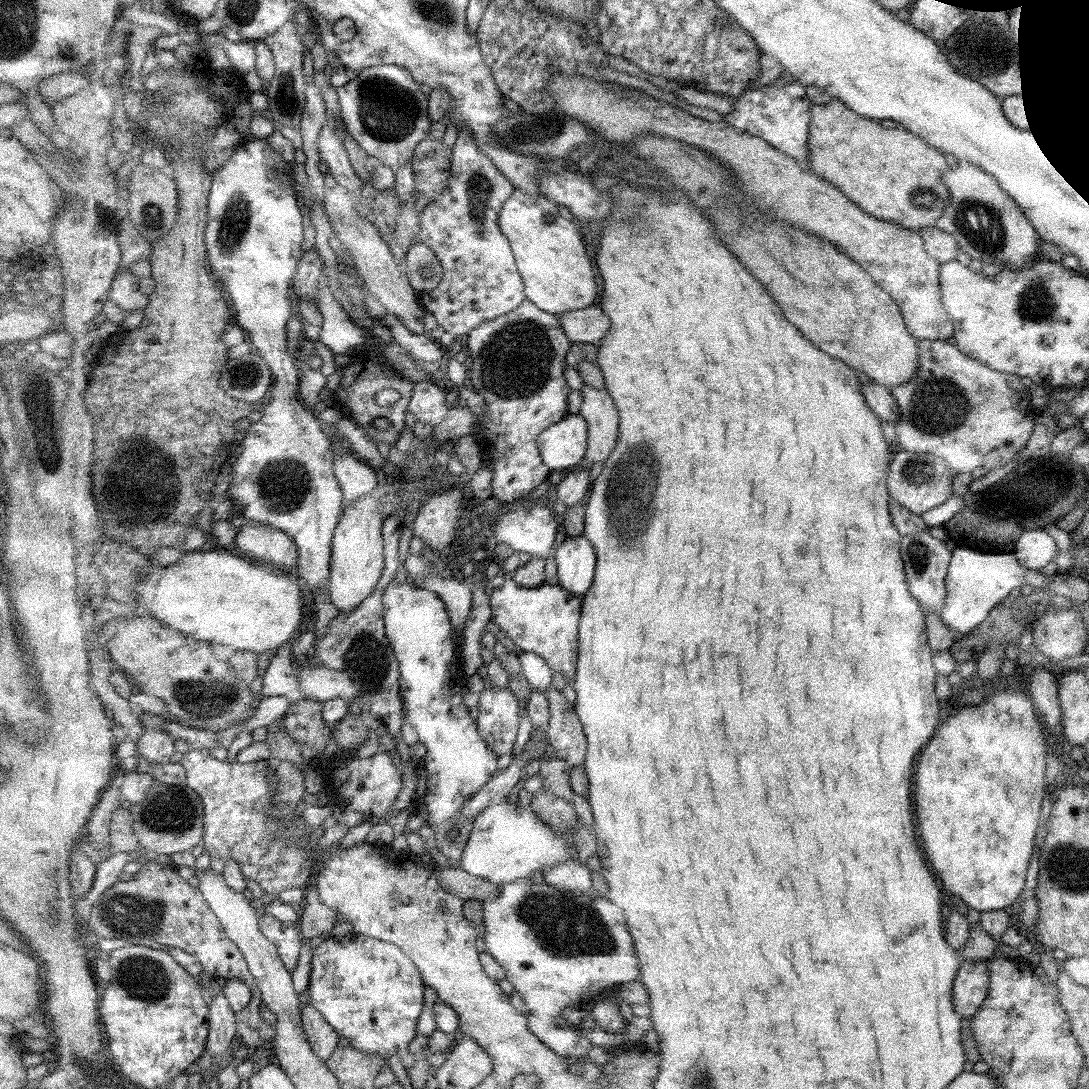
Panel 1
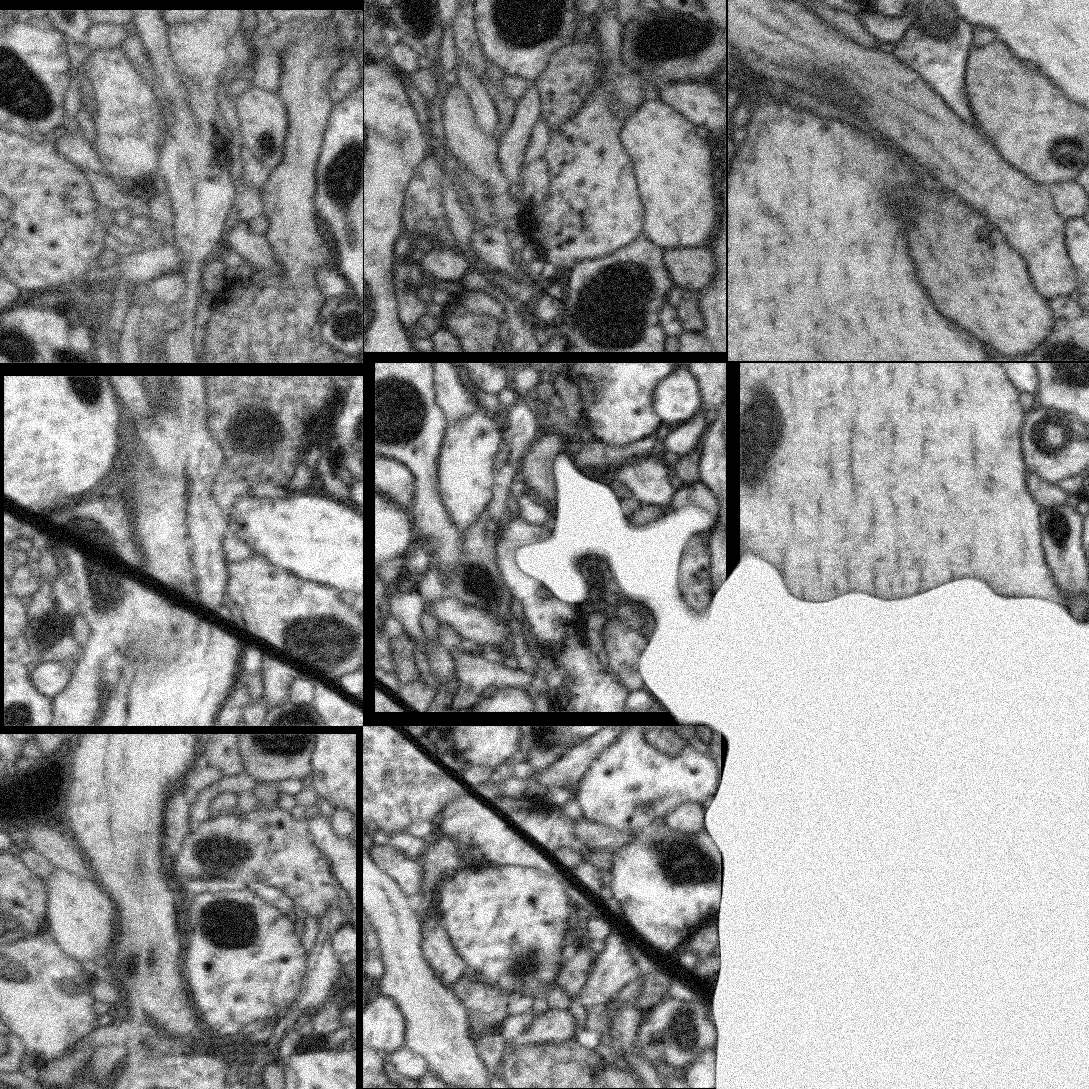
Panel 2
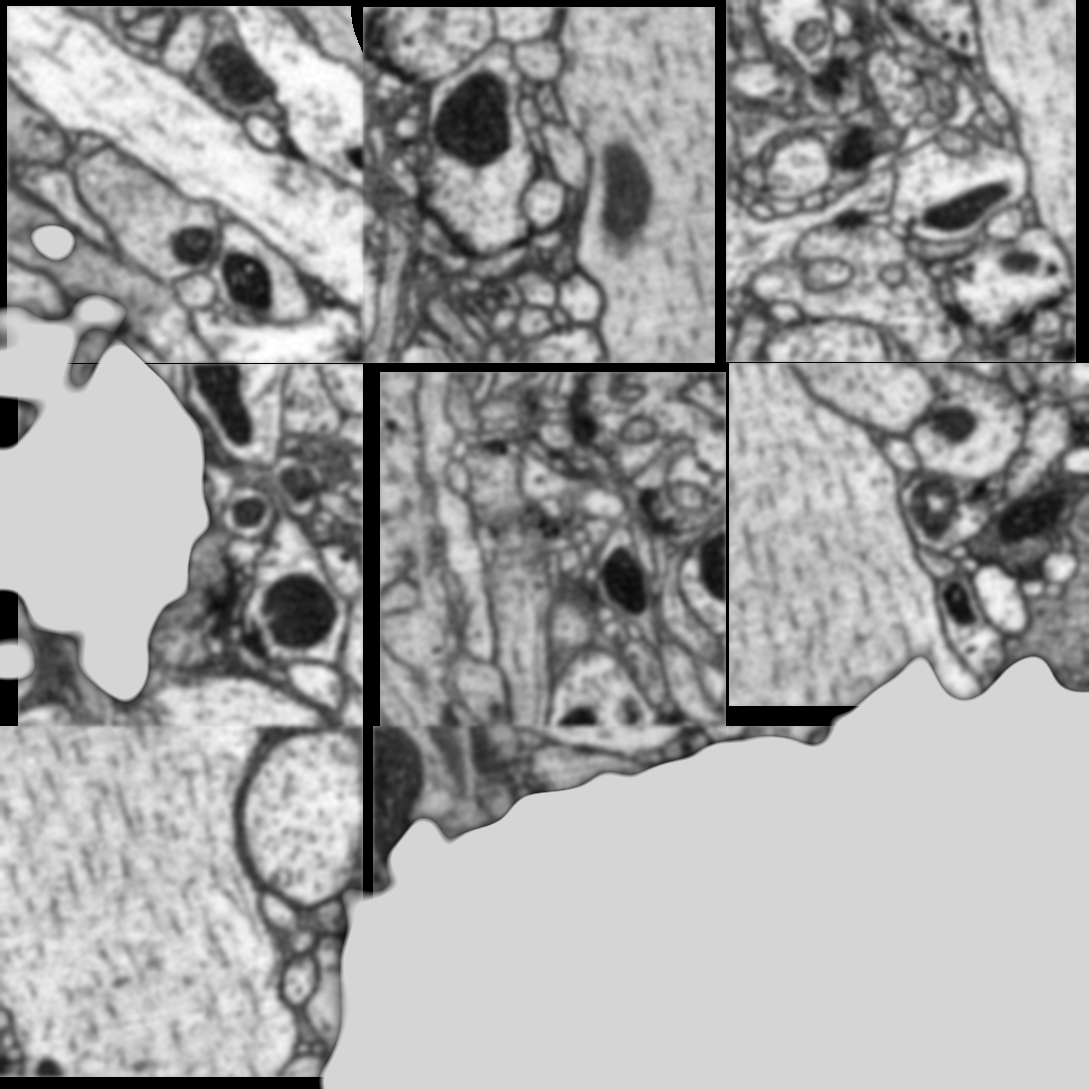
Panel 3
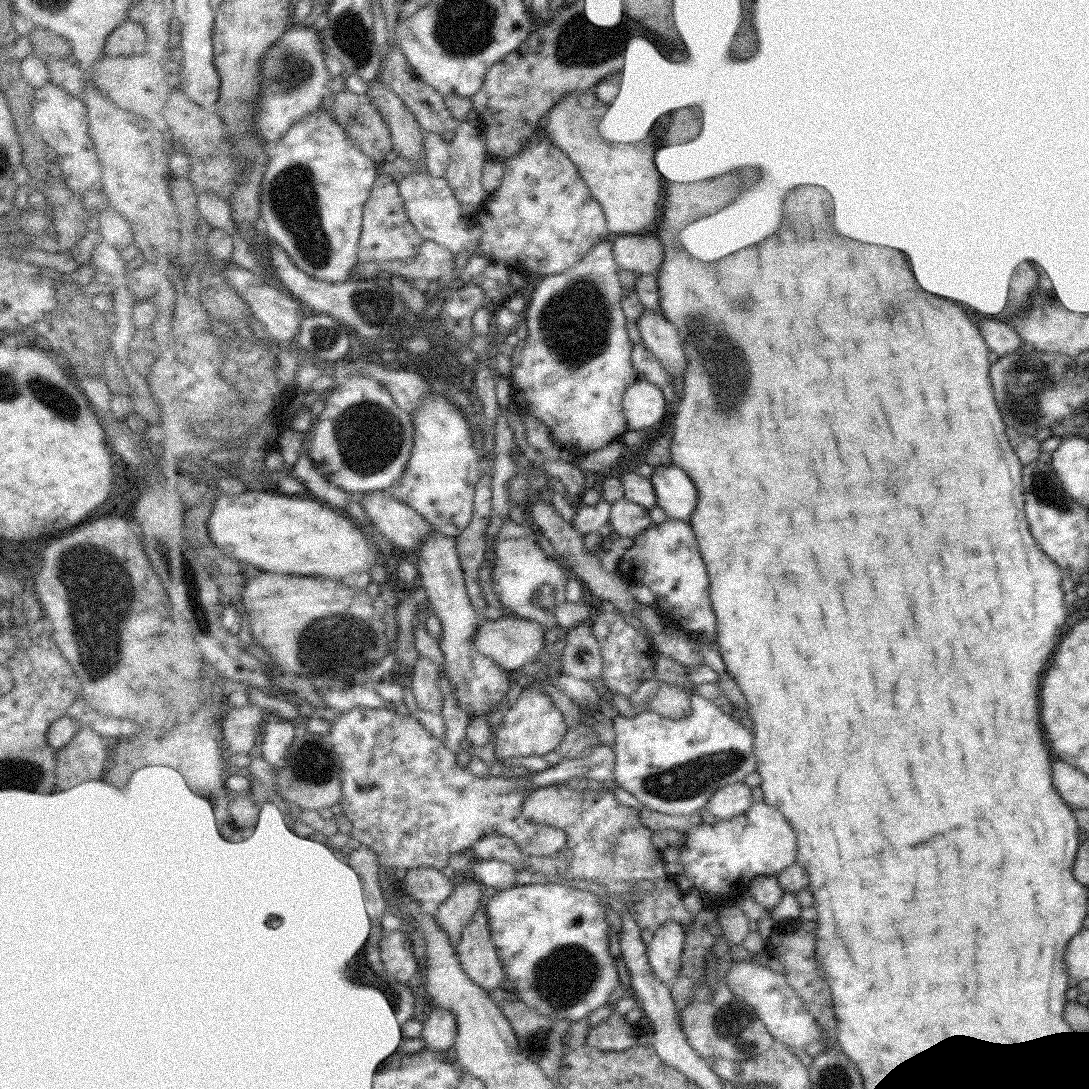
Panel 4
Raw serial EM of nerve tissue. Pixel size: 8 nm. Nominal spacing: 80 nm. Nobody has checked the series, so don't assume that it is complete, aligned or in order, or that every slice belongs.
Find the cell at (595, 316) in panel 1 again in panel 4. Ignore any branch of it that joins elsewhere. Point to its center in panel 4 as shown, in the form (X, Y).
(644, 255)

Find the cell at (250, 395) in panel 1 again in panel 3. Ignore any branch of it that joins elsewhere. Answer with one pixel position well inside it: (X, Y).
(251, 512)

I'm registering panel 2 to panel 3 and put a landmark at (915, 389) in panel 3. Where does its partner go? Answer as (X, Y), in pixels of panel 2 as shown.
(1042, 323)

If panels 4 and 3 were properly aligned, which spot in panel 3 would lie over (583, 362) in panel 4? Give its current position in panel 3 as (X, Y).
(480, 167)

